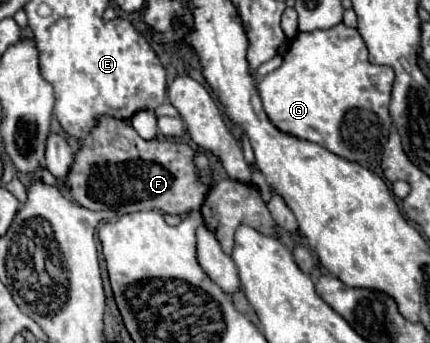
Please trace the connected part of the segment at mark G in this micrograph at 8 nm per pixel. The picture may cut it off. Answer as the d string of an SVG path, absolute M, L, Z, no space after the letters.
M339 23L325 31L297 33L291 39L287 53L283 55L283 65L273 73L265 75L257 87L263 101L263 109L275 127L299 139L313 141L343 159L363 163L381 155L383 145L387 143L389 129L393 123L389 115L393 81L395 81L395 73L391 67L369 63L367 47L359 31Z

